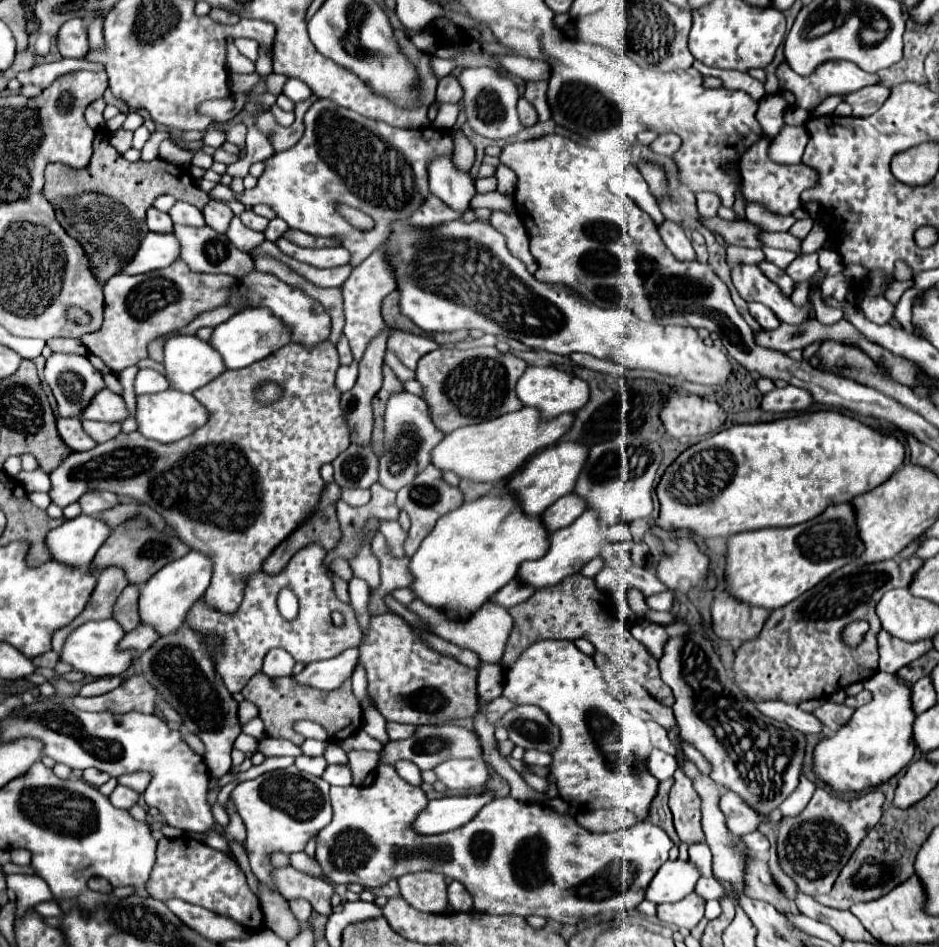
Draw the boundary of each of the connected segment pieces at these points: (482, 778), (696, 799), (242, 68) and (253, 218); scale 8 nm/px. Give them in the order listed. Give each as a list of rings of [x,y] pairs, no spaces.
[[[449,759],[433,769],[441,783],[457,791],[473,791],[489,781],[489,769],[481,759]]]
[[[679,765],[679,769],[673,775],[675,785],[669,793],[669,809],[673,813],[673,823],[683,843],[705,843],[705,833],[701,827],[701,797],[695,791],[693,781],[689,781],[689,777],[681,771],[683,769]]]
[[[229,45],[227,49],[229,49],[229,71],[231,73],[253,73],[255,71],[255,63],[247,59],[245,55],[241,55],[235,45]]]
[[[247,209],[247,211],[241,213],[241,221],[243,221],[249,229],[255,229],[255,231],[263,231],[263,229],[267,227],[267,223],[269,223],[265,217],[255,215],[251,209]]]

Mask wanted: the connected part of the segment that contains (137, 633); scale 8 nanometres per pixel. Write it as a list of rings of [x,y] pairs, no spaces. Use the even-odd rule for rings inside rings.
[[[139,625],[121,639],[119,649],[133,649],[135,653],[143,653],[157,637],[159,635],[153,633],[153,629],[149,629],[147,625]]]

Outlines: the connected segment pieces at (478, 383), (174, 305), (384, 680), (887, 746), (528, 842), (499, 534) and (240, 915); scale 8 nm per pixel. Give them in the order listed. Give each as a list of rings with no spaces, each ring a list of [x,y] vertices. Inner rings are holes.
[[[439,347],[419,359],[417,369],[415,369],[415,379],[423,387],[423,399],[429,407],[435,427],[443,433],[449,433],[449,431],[463,427],[463,425],[483,423],[483,421],[501,417],[505,413],[519,411],[523,405],[515,395],[515,383],[523,375],[525,367],[527,367],[527,363],[523,359],[519,359],[511,353],[501,353],[495,347],[477,347],[477,349],[467,349],[467,351]]]
[[[175,259],[169,267],[145,275],[115,275],[105,283],[105,321],[99,331],[81,337],[89,353],[103,359],[103,363],[119,373],[129,365],[145,359],[149,341],[175,329],[183,329],[197,315],[217,309],[229,295],[233,277],[213,273],[193,273],[183,259]]]
[[[395,613],[371,617],[369,629],[359,645],[359,661],[367,671],[369,695],[373,697],[377,709],[387,721],[395,723],[411,723],[411,725],[443,725],[453,719],[473,717],[477,711],[477,669],[469,669],[449,657],[441,657],[433,653],[425,643],[419,641],[417,635],[411,633],[409,625]]]
[[[881,671],[865,679],[863,685],[873,693],[873,701],[859,707],[845,727],[835,735],[821,739],[813,751],[813,773],[841,795],[877,789],[907,767],[915,755],[911,689],[899,685],[893,675]]]
[[[379,765],[375,781],[369,787],[331,787],[333,821],[315,837],[317,863],[321,869],[345,869],[345,885],[353,883],[353,877],[377,877],[377,887],[383,887],[391,879],[399,879],[407,873],[433,871],[463,883],[471,893],[473,907],[478,912],[493,915],[509,913],[521,917],[539,915],[559,923],[577,925],[593,915],[635,909],[643,901],[645,885],[649,885],[657,869],[667,861],[667,853],[673,847],[667,833],[649,821],[615,833],[589,833],[579,827],[573,817],[557,815],[541,803],[521,803],[511,797],[493,799],[469,823],[449,833],[413,833],[413,817],[417,817],[428,802],[423,789],[403,781],[391,765]],[[517,859],[527,861],[525,867],[517,869]]]
[[[489,493],[463,503],[437,521],[435,529],[409,559],[409,573],[413,577],[409,589],[415,593],[415,599],[439,609],[447,617],[451,615],[455,621],[467,619],[515,577],[521,561],[545,555],[547,537],[549,531],[541,519],[527,517],[513,495]]]
[[[163,837],[157,845],[157,861],[153,865],[149,881],[145,883],[145,889],[151,897],[157,897],[161,901],[179,897],[213,913],[227,915],[251,931],[261,929],[263,913],[257,897],[251,893],[247,885],[245,873],[235,863],[235,859],[211,849],[203,841],[195,841],[191,837]]]

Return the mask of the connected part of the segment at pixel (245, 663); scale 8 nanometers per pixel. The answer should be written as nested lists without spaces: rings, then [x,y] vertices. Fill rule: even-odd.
[[[307,545],[305,549],[297,551],[285,569],[277,575],[269,575],[265,571],[257,571],[249,577],[249,585],[243,593],[243,603],[235,613],[221,613],[211,609],[205,599],[201,597],[197,605],[187,615],[187,623],[195,627],[199,633],[215,633],[221,635],[225,643],[225,651],[217,659],[219,675],[225,681],[225,687],[231,693],[237,693],[245,687],[245,683],[261,671],[263,657],[269,649],[281,647],[289,651],[295,661],[311,663],[319,659],[331,659],[349,647],[357,647],[363,631],[357,623],[355,611],[349,603],[343,603],[335,597],[333,583],[327,575],[327,567],[323,565],[325,549],[319,545]],[[281,589],[291,589],[299,599],[299,615],[293,621],[285,621],[277,611],[277,595]],[[341,611],[345,617],[343,627],[335,627],[331,621],[331,613]]]

